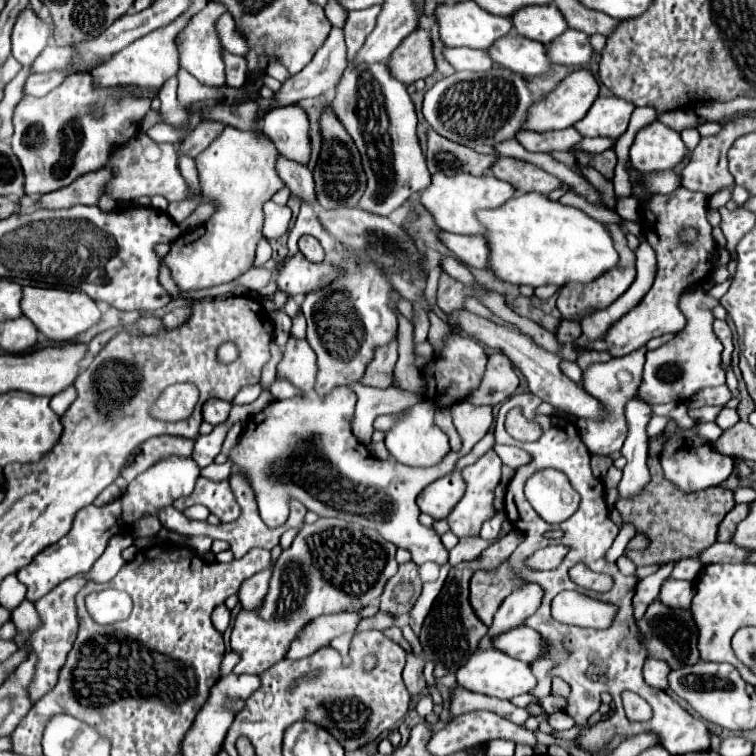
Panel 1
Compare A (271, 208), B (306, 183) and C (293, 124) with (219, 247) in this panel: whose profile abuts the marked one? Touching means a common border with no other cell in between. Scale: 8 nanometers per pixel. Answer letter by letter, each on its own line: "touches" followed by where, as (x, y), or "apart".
A: touches (263, 215)
B: touches (276, 172)
C: touches (272, 142)

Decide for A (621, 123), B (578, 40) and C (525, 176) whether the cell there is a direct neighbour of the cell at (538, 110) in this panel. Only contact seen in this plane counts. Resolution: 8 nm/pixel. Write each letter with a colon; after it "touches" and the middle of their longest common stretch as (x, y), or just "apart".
A: touches (587, 111)
B: touches (578, 68)
C: apart

